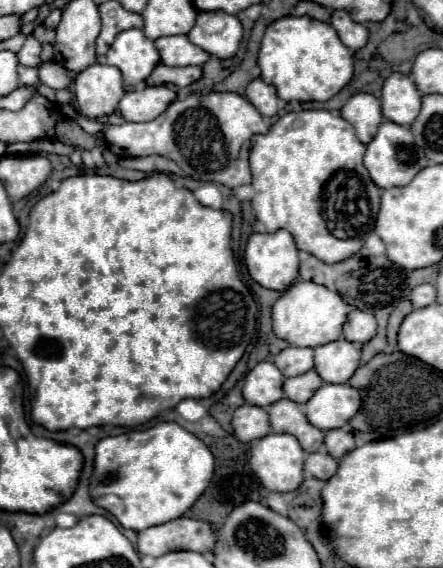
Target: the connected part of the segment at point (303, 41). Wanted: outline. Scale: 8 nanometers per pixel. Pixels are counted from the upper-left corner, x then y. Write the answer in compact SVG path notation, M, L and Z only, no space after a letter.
M284 16L284 18L274 20L264 32L260 52L258 52L258 66L262 70L260 78L264 82L276 86L278 96L282 100L286 100L286 102L292 102L292 100L298 100L298 102L310 102L310 100L324 102L324 100L330 100L332 96L336 96L350 82L352 72L354 72L352 50L348 50L340 42L336 30L328 22L320 22L320 20L314 20L314 18L308 18L308 16L302 16L302 18Z

